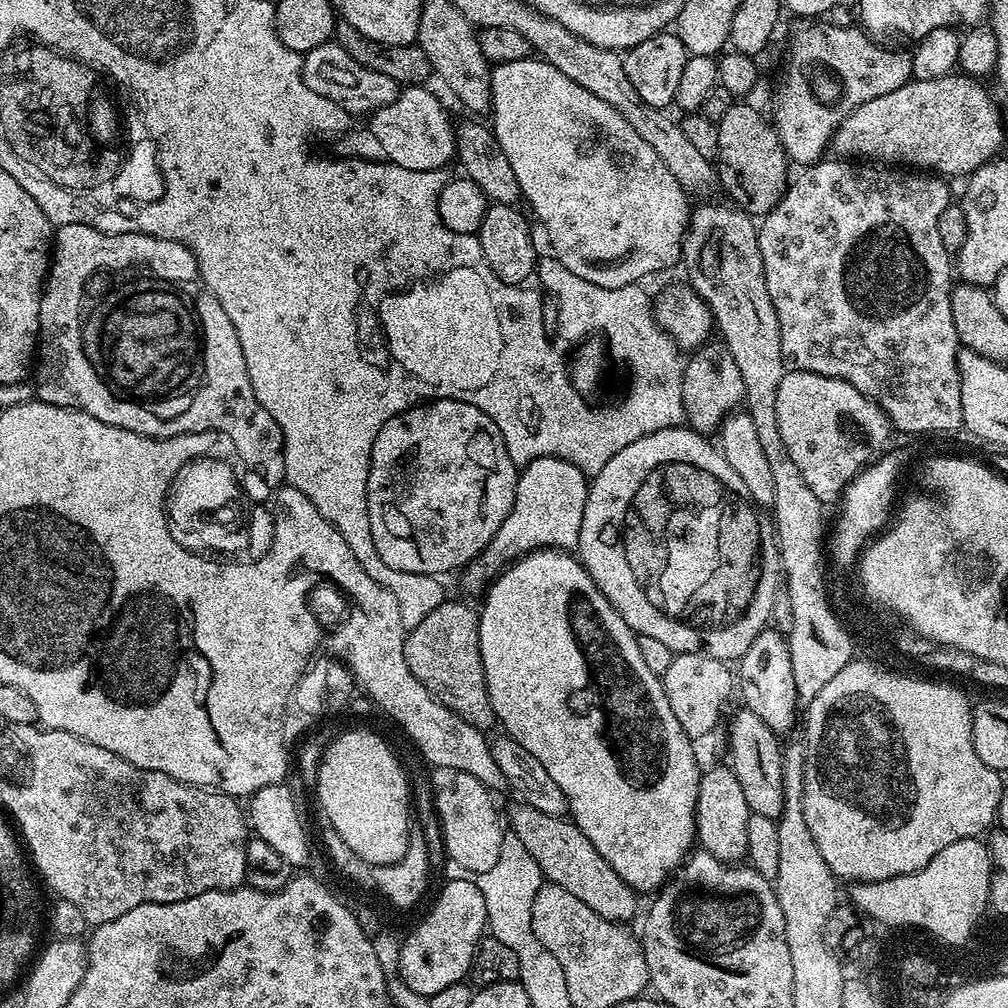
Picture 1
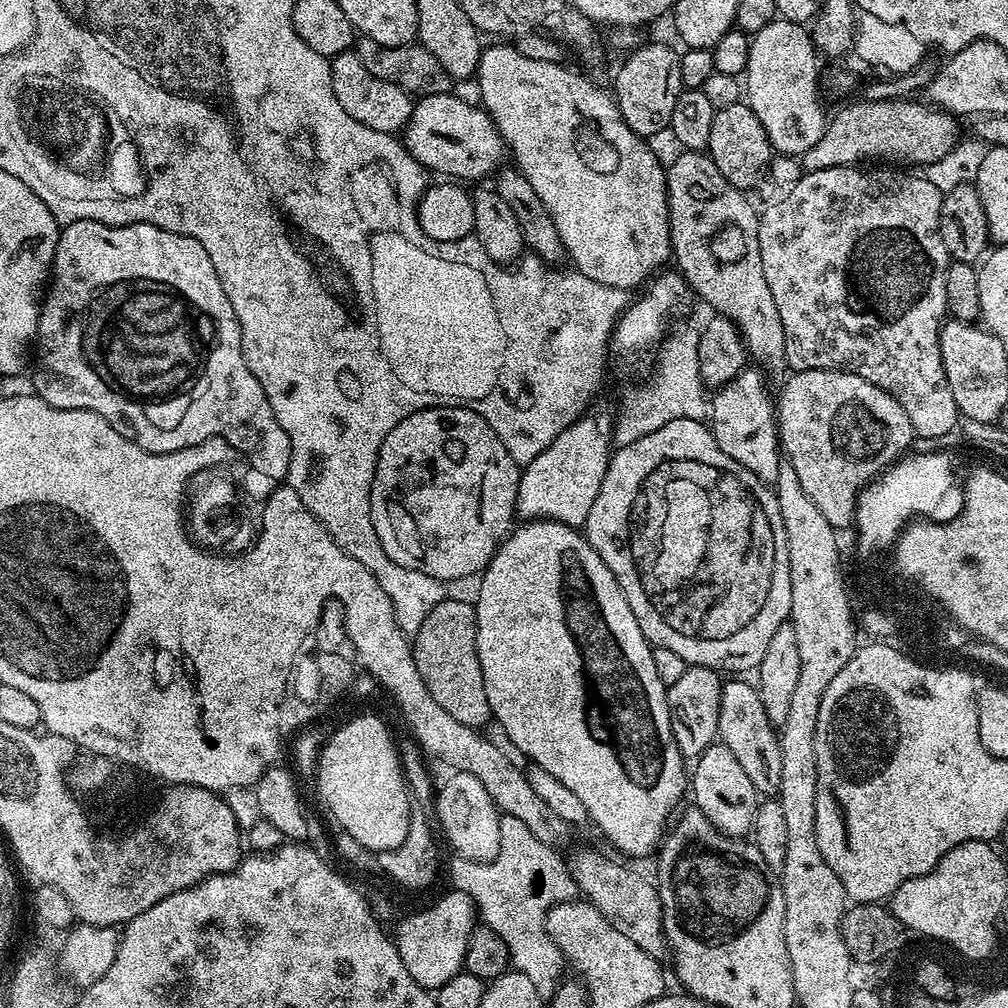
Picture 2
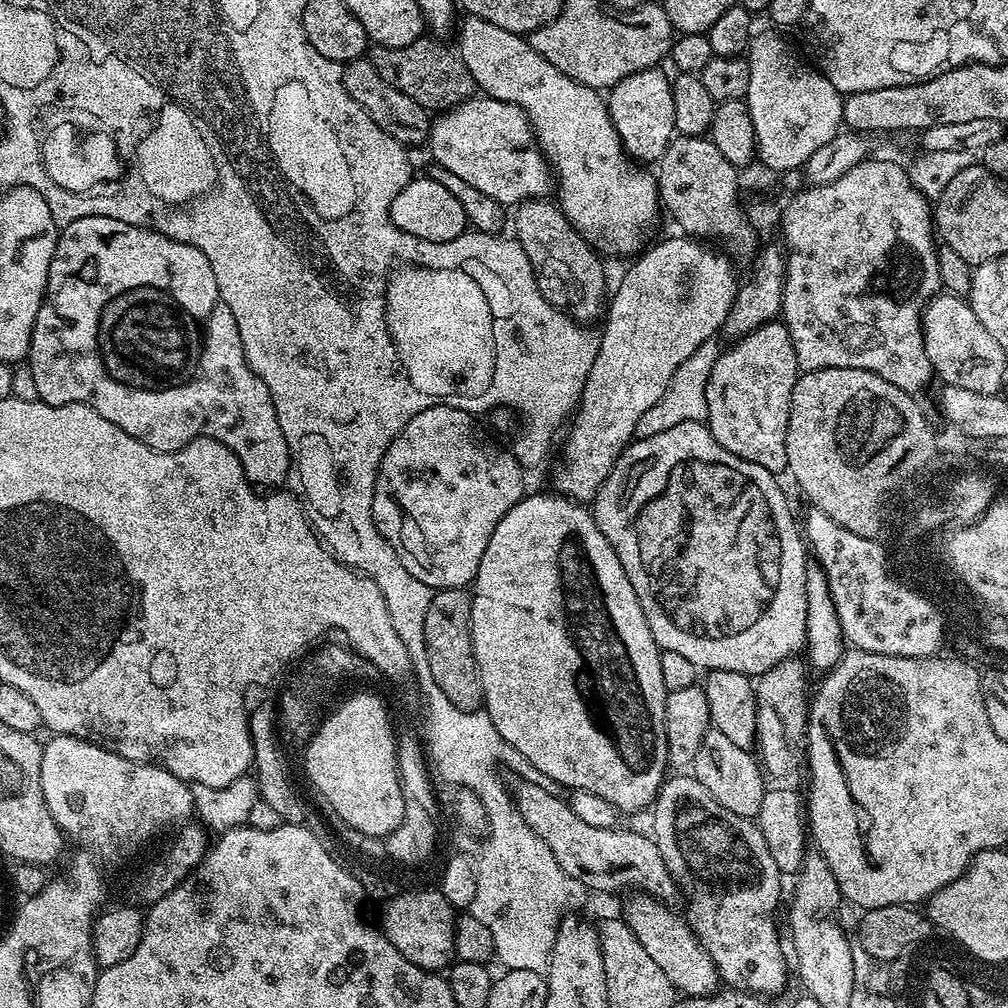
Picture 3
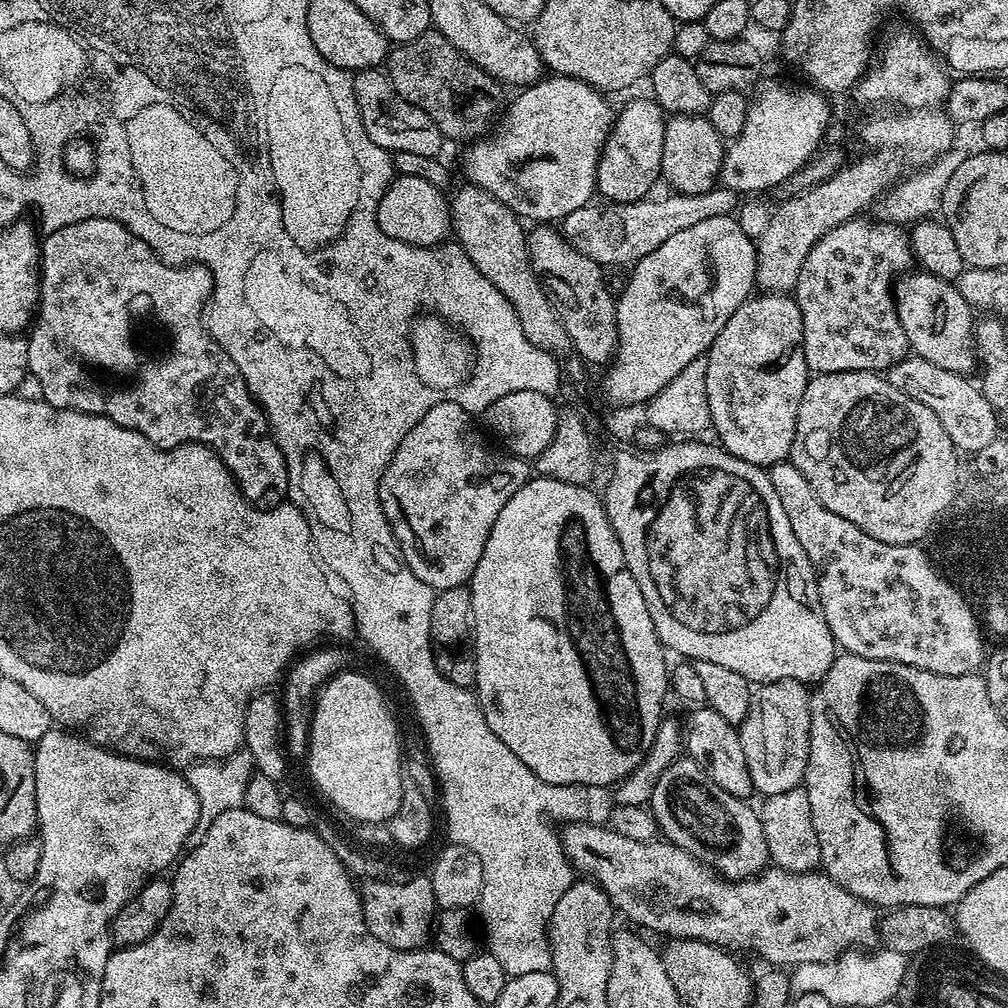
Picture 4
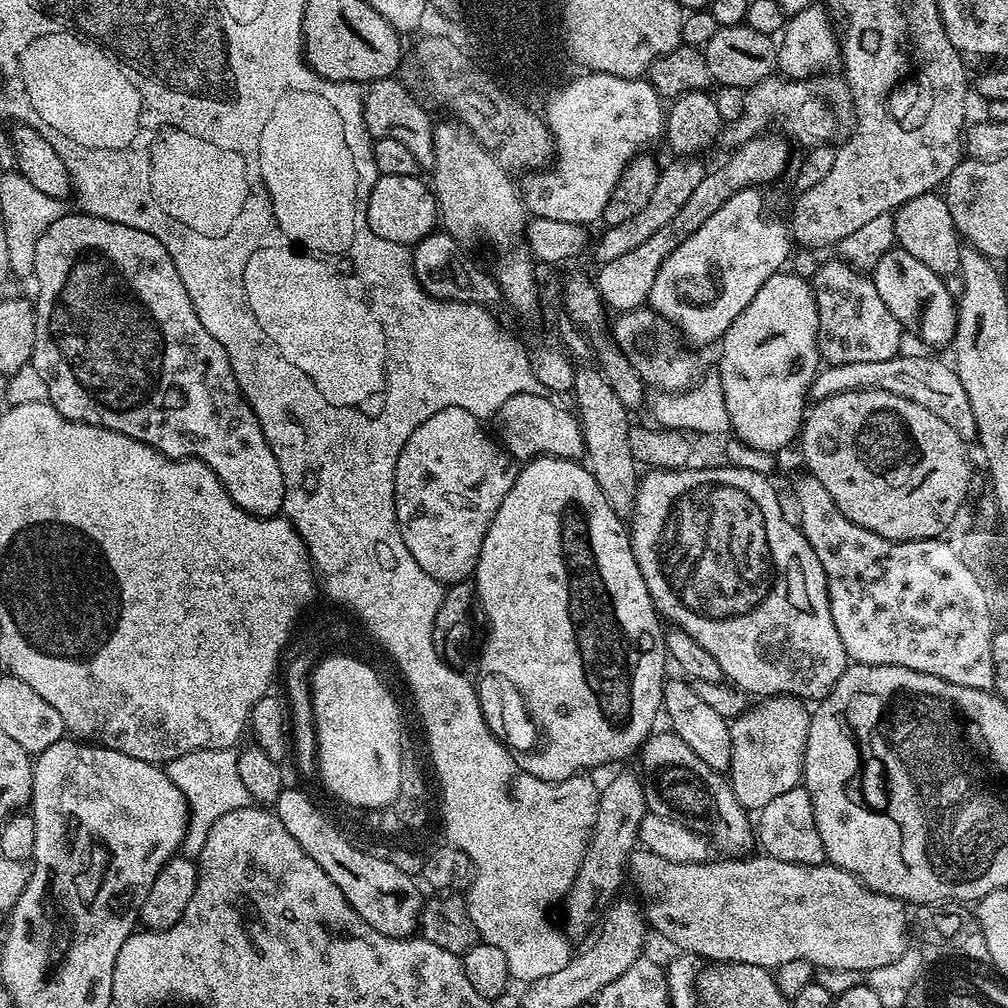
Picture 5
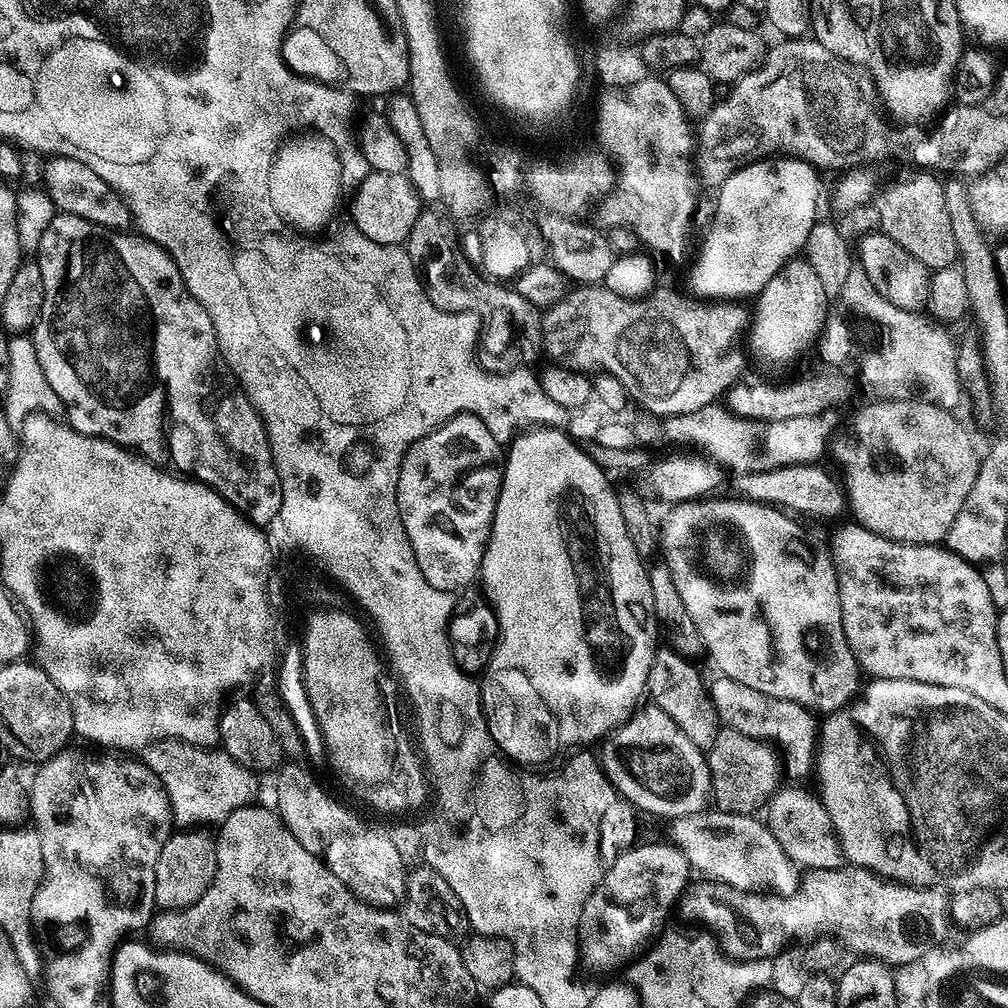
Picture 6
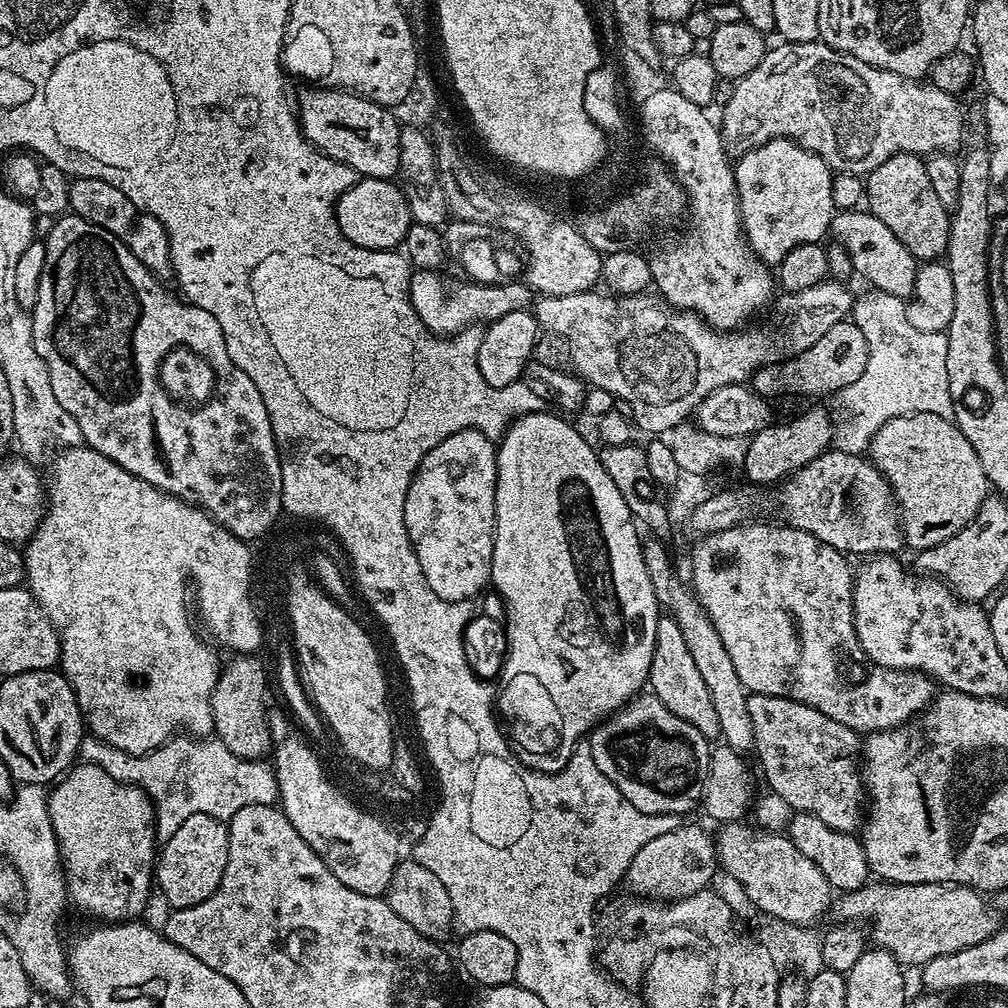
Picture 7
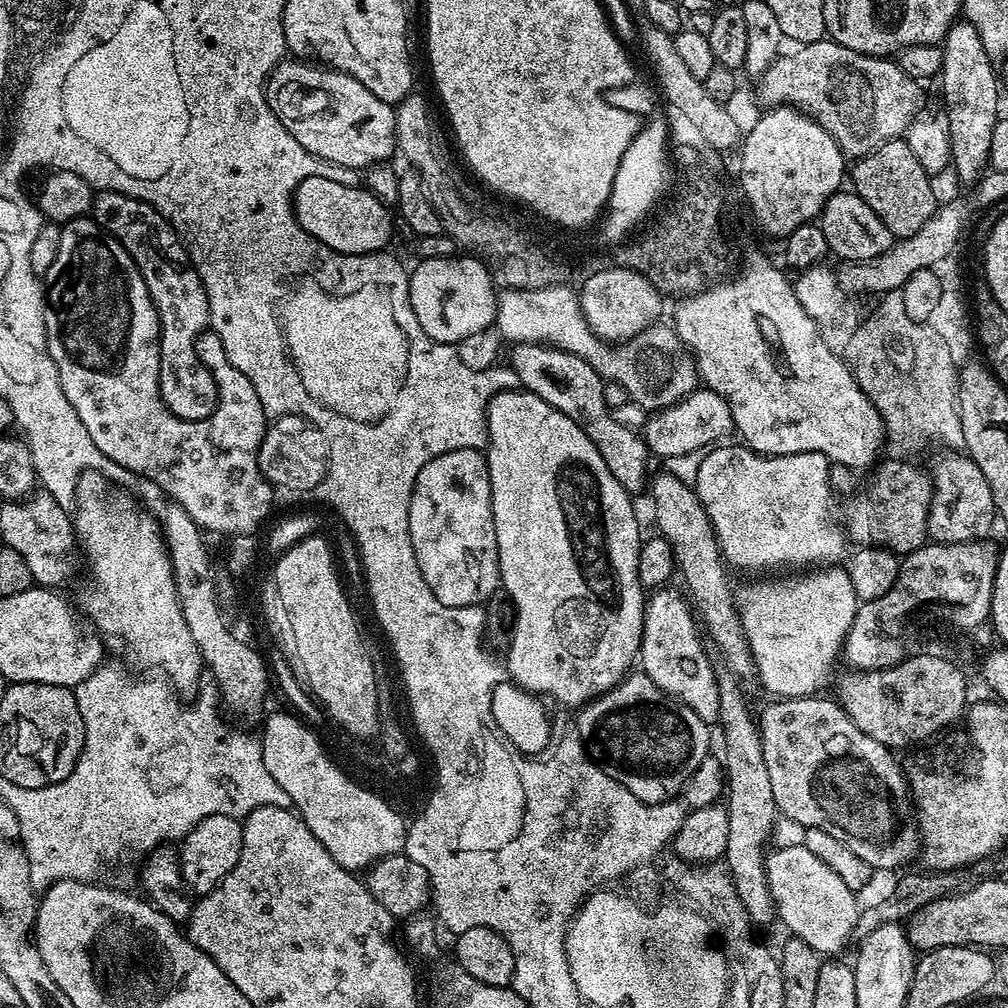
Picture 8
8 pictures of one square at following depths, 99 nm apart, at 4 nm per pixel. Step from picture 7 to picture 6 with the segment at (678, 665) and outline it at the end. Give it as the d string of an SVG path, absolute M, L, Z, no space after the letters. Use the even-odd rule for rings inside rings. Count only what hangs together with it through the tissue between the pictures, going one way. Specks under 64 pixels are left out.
M669 646L657 647L654 662L650 666L647 695L650 700L652 696L651 703L655 707L666 710L666 714L678 722L678 727L686 734L686 738L690 738L690 742L694 742L694 746L707 750L714 746L722 725L716 717L714 702L708 697L706 680L700 677L694 665L691 659L680 656Z

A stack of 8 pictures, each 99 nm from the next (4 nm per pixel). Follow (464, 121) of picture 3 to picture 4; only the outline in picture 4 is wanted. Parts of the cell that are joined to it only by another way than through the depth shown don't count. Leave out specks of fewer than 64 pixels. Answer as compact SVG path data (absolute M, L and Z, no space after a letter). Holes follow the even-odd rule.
M552 74L547 78L525 87L508 113L503 113L500 129L471 141L464 156L465 177L471 183L485 188L525 221L536 220L532 222L559 222L566 214L574 214L574 210L590 203L596 192L596 167L614 123L614 108L612 112L609 97L600 89L569 76Z

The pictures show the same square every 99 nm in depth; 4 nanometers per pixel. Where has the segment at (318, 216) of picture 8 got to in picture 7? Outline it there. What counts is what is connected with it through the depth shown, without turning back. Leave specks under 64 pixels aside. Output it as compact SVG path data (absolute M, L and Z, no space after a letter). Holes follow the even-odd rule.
M378 178L357 179L354 186L340 193L336 202L336 221L342 234L350 242L383 252L399 249L405 243L408 229L414 223L401 185Z

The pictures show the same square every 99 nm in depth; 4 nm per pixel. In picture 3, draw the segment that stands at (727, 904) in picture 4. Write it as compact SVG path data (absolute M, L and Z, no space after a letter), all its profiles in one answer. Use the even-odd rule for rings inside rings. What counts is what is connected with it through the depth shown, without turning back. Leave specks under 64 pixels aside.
M520 780L517 785L511 789L511 794L518 814L522 814L526 826L530 826L546 846L550 846L550 854L554 854L558 866L562 866L570 878L578 878L578 882L585 884L593 893L624 892L629 888L629 893L653 896L656 900L672 902L672 899L677 899L676 884L670 870L666 870L666 862L662 862L662 854L658 854L658 846L651 835L627 832L623 826L589 826L574 814L563 795L555 796L551 792L551 787L529 780Z

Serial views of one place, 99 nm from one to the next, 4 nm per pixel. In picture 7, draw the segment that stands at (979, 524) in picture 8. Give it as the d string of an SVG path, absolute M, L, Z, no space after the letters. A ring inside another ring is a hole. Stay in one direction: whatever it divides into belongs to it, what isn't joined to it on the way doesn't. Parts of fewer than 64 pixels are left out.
M910 412L905 416L890 418L877 432L871 433L870 460L888 480L898 505L903 539L912 550L933 548L946 542L946 538L954 538L958 530L965 528L974 519L990 496L990 485L982 470L982 462L978 462L978 454L974 454L974 446L966 442L962 430L946 416Z

